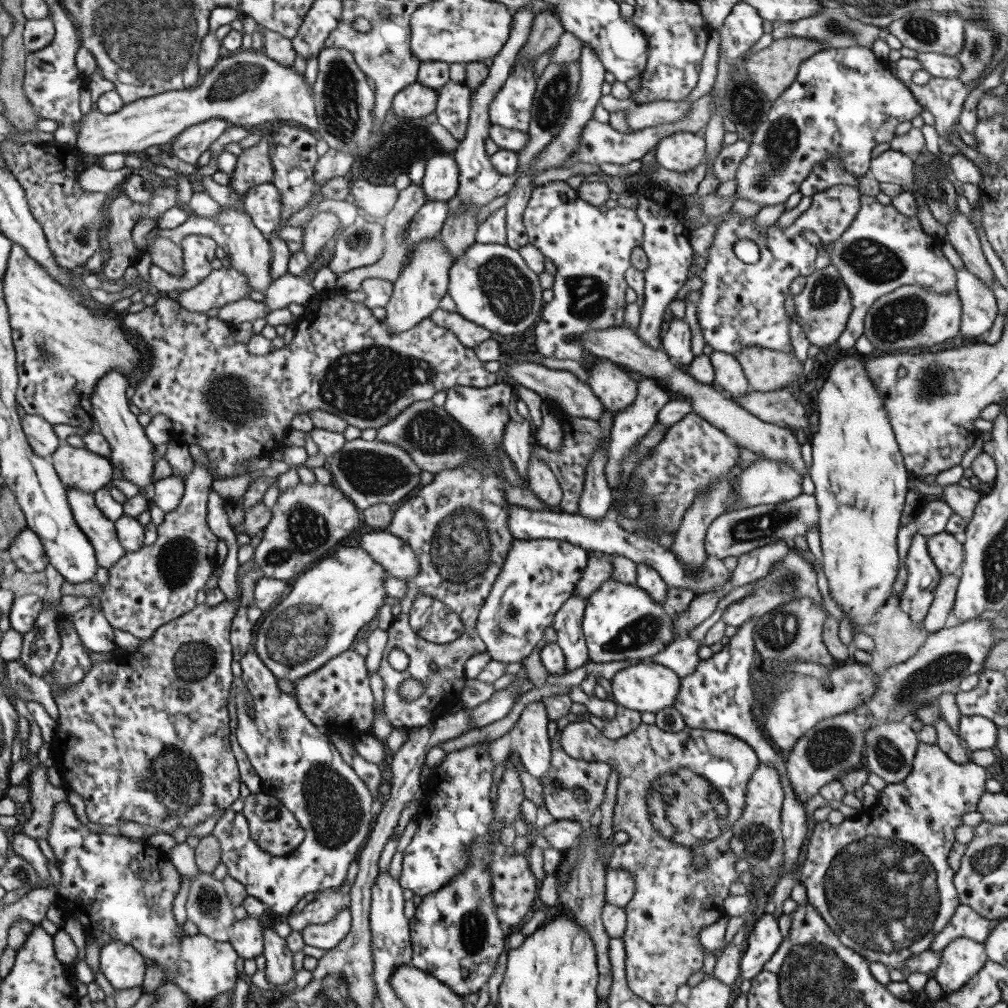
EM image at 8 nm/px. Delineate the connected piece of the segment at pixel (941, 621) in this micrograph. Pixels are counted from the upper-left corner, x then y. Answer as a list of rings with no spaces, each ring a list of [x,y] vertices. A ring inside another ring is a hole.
[[[958,569],[953,574],[940,576],[937,587],[933,591],[933,601],[922,621],[926,634],[935,634],[937,630],[943,629],[953,607],[960,573]]]

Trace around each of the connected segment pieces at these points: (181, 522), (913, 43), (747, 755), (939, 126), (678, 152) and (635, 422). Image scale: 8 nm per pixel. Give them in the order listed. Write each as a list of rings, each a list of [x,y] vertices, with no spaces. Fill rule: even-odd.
[[[193,462],[186,474],[184,491],[175,510],[164,514],[162,522],[156,526],[156,539],[151,546],[143,546],[137,551],[123,554],[117,564],[107,570],[107,582],[101,587],[100,613],[113,629],[128,632],[135,638],[147,640],[159,626],[190,612],[195,607],[197,591],[205,585],[213,574],[217,561],[217,537],[206,523],[206,500],[212,483],[208,467]]]
[[[913,10],[907,16],[902,16],[888,24],[886,29],[902,46],[915,52],[933,52],[943,56],[955,57],[962,49],[964,37],[964,20],[959,12],[933,12],[932,10]]]
[[[577,721],[566,724],[559,734],[560,745],[567,756],[583,761],[583,760],[606,760],[613,763],[617,770],[617,786],[615,795],[615,804],[613,804],[612,811],[612,831],[624,832],[627,834],[628,841],[623,845],[615,845],[612,842],[608,845],[608,854],[606,857],[607,868],[609,869],[623,869],[626,870],[634,878],[634,894],[631,902],[624,907],[626,914],[626,923],[624,933],[621,939],[624,944],[624,975],[629,990],[641,1000],[649,1003],[652,1006],[655,1004],[663,1004],[669,1006],[676,1001],[676,990],[681,985],[685,985],[687,977],[695,971],[700,970],[703,960],[702,946],[699,942],[699,931],[704,926],[709,926],[717,920],[717,918],[726,915],[722,907],[723,899],[729,896],[728,888],[732,882],[741,880],[745,884],[748,891],[755,890],[753,884],[757,882],[756,878],[751,872],[741,873],[735,872],[733,866],[738,860],[736,854],[730,849],[730,835],[733,831],[731,826],[741,816],[744,809],[744,796],[746,793],[746,784],[751,776],[752,770],[759,764],[758,757],[755,751],[742,740],[739,740],[733,734],[727,734],[723,731],[707,730],[705,728],[689,728],[683,727],[679,732],[665,732],[657,728],[654,724],[639,723],[631,732],[624,734],[622,737],[611,740],[602,735],[602,732],[594,727],[590,722]],[[702,855],[704,858],[704,865],[700,869],[694,869],[694,856]]]
[[[931,77],[927,84],[915,85],[910,81],[905,86],[919,106],[933,116],[939,143],[949,143],[950,132],[959,134],[955,120],[959,119],[964,100],[976,84],[964,85],[955,78]]]
[[[678,131],[665,137],[658,137],[653,150],[654,160],[661,168],[684,174],[702,162],[705,142],[700,133]]]
[[[639,377],[636,379],[636,395],[633,402],[614,414],[604,468],[604,475],[611,490],[620,481],[620,472],[622,471],[620,470],[620,462],[622,458],[626,457],[634,449],[636,442],[654,425],[657,412],[669,402],[669,394],[670,392],[665,387],[662,387],[662,384],[657,379]]]

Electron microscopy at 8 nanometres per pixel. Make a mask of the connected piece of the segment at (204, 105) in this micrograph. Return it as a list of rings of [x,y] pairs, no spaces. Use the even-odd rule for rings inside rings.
[[[249,49],[220,58],[215,66],[202,73],[199,84],[189,90],[139,98],[115,113],[87,112],[79,124],[75,148],[93,157],[116,153],[140,155],[149,147],[172,142],[189,126],[213,118],[244,129],[263,122],[281,122],[299,125],[315,134],[318,126],[312,86],[305,83],[305,77],[297,74],[293,66],[283,67],[261,50]]]

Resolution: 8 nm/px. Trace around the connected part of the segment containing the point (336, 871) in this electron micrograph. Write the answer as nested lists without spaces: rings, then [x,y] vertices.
[[[249,646],[239,661],[240,680],[253,702],[253,726],[241,726],[237,730],[237,742],[246,754],[247,760],[263,782],[263,792],[274,796],[293,814],[304,832],[303,840],[285,856],[273,856],[254,844],[247,832],[246,820],[227,808],[217,820],[210,833],[218,840],[220,862],[227,868],[226,874],[240,882],[245,892],[260,900],[275,914],[288,914],[295,903],[307,892],[325,891],[339,886],[345,879],[347,866],[355,860],[362,840],[372,828],[374,798],[370,790],[348,765],[344,754],[340,754],[328,736],[317,725],[309,722],[294,698],[279,690],[274,674],[258,659],[254,648]]]

